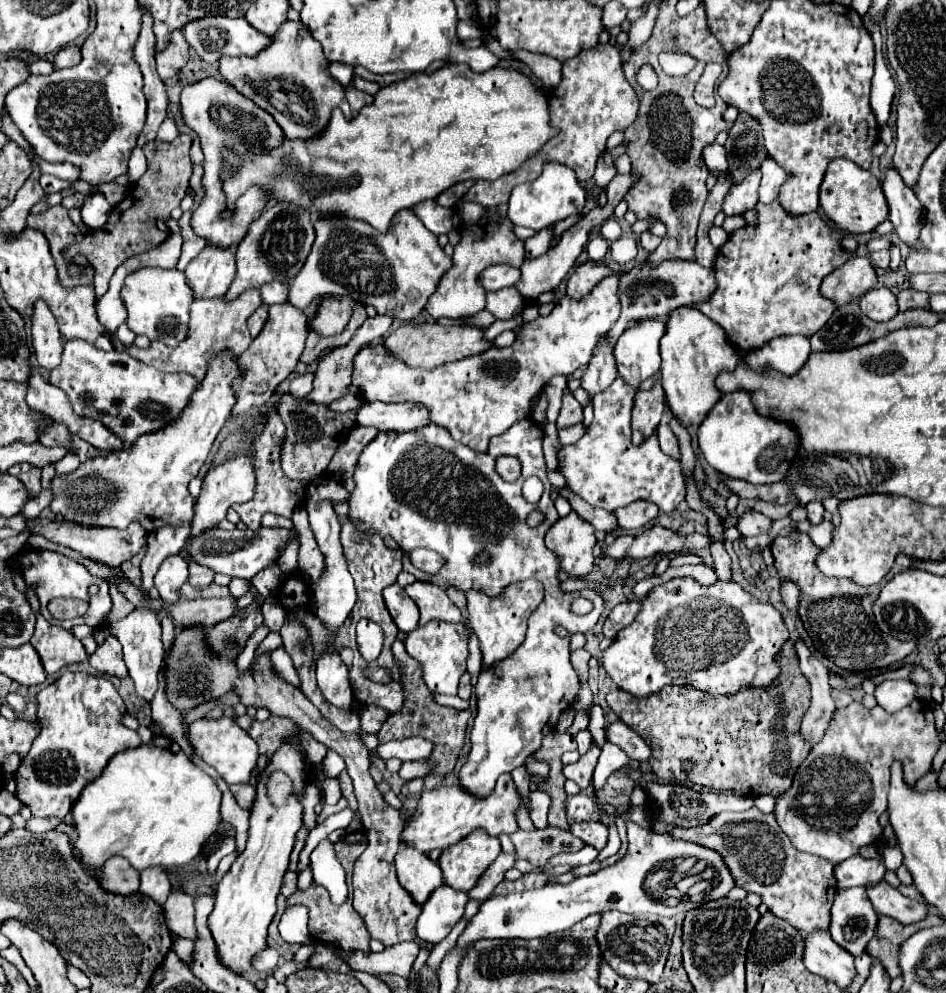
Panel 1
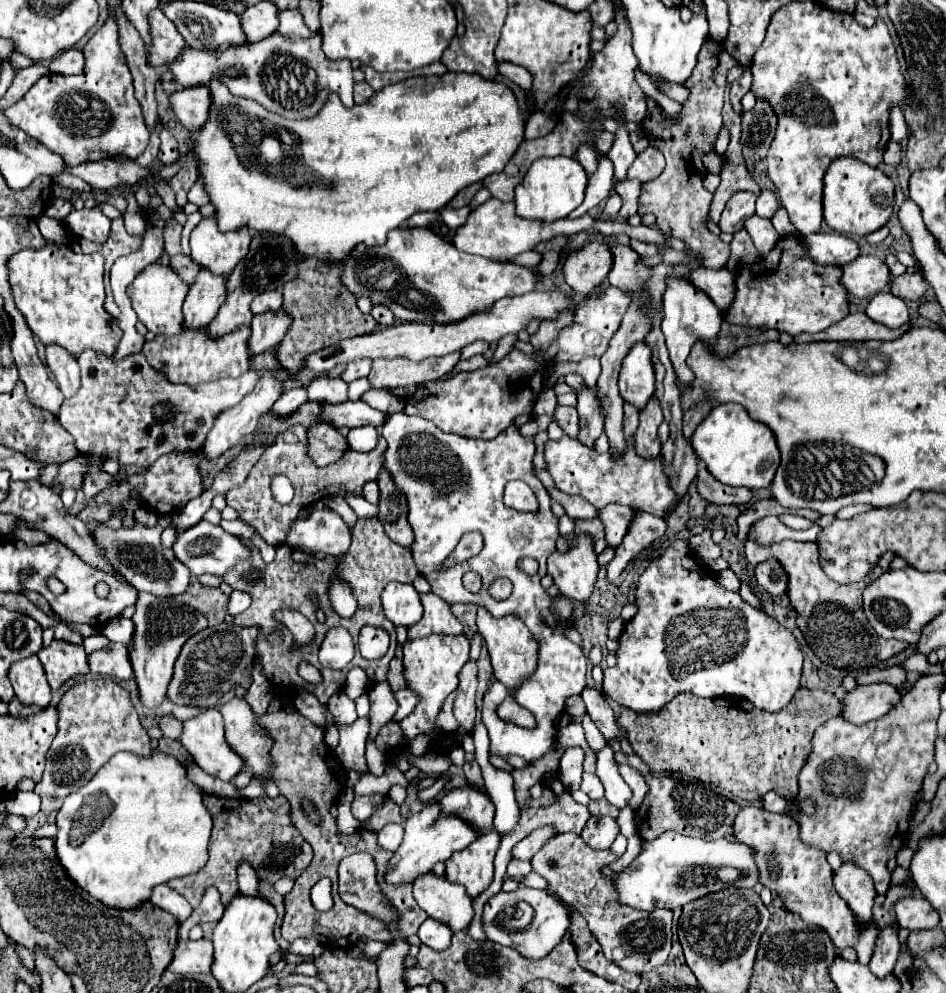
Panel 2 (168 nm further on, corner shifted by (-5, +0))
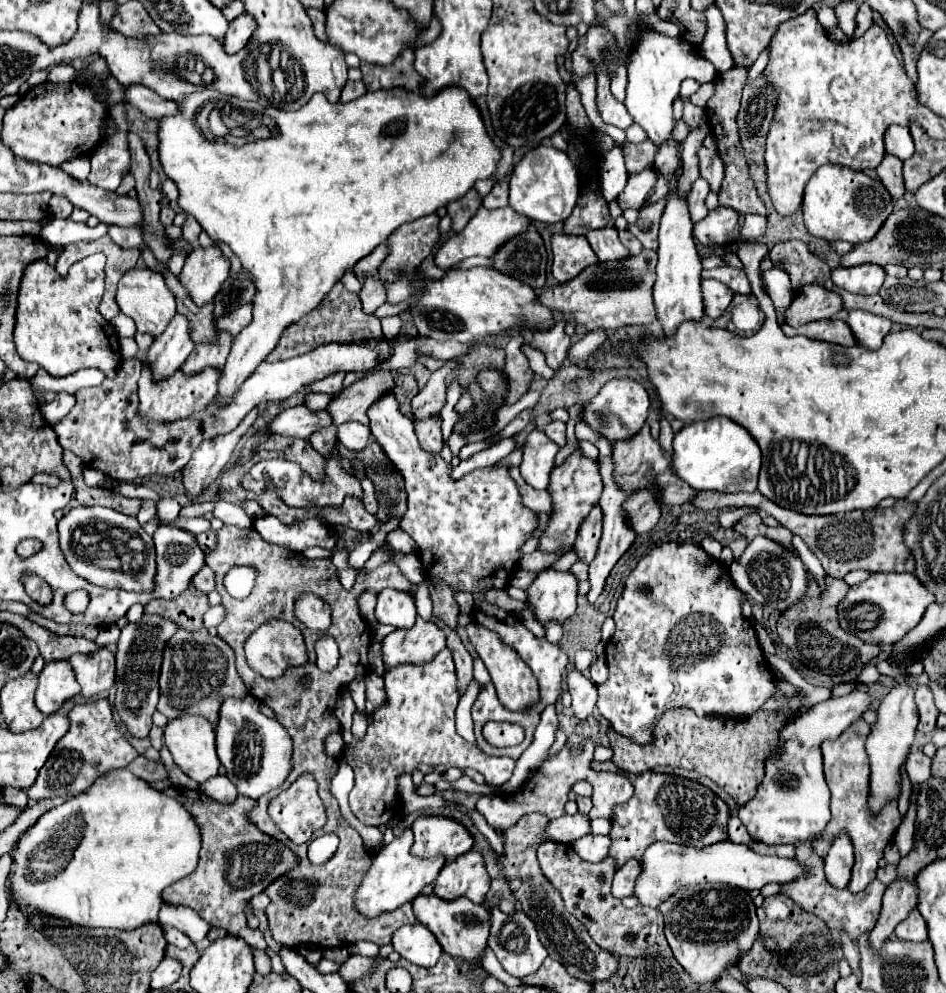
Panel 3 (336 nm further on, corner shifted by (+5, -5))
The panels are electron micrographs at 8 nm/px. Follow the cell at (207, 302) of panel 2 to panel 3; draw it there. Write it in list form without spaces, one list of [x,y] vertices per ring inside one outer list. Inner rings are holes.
[[[175,314],[165,332],[155,338],[153,346],[145,354],[145,360],[153,370],[153,378],[161,380],[171,376],[177,368],[183,366],[193,346],[195,344],[189,338],[189,322],[185,322],[181,314]]]

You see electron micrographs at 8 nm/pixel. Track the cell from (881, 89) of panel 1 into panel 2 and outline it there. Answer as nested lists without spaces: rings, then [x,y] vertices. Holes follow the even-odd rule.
[[[891,109],[891,121],[889,121],[889,125],[891,125],[891,141],[903,143],[903,141],[907,141],[911,137],[911,129],[909,129],[901,109]]]

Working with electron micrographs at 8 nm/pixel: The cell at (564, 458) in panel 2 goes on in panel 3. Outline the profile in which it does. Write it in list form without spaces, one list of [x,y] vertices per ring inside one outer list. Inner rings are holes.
[[[533,430],[523,444],[521,476],[533,488],[549,486],[549,472],[557,456],[557,444],[551,442],[543,432]]]

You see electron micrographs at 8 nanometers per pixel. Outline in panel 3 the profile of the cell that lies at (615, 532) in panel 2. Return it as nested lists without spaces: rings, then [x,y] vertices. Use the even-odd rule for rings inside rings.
[[[595,506],[591,510],[591,514],[585,518],[585,522],[581,524],[577,542],[573,546],[573,550],[579,554],[579,560],[583,560],[587,564],[593,562],[593,558],[597,554],[599,540],[601,540],[601,528],[603,528],[603,512],[599,506]]]

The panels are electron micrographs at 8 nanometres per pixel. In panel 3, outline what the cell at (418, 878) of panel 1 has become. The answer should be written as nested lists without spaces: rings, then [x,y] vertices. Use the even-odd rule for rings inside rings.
[[[419,894],[413,900],[413,912],[415,918],[435,934],[437,942],[443,946],[447,954],[459,956],[471,964],[479,964],[479,956],[487,946],[487,936],[489,936],[489,912],[485,906],[481,904],[477,906],[467,898],[445,900],[445,898],[437,898],[435,894],[431,896]]]

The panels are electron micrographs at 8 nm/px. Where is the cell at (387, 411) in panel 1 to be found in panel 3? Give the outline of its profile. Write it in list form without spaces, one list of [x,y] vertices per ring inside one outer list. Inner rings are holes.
[[[299,404],[281,410],[269,426],[273,434],[309,438],[313,430],[321,430],[321,426],[329,426],[329,424],[333,424],[333,418],[329,418],[327,410],[309,410],[305,404]]]

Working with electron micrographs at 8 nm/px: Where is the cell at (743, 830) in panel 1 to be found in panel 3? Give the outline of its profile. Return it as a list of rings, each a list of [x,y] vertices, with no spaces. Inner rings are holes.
[[[797,842],[795,858],[797,858],[797,862],[801,862],[801,866],[805,866],[805,874],[801,878],[795,878],[793,882],[787,882],[785,886],[781,886],[781,894],[791,898],[797,906],[801,906],[801,910],[821,918],[829,926],[829,930],[839,932],[839,934],[845,932],[853,942],[857,942],[857,938],[861,934],[867,934],[873,930],[879,910],[881,910],[883,892],[887,888],[885,884],[881,884],[879,880],[873,880],[863,892],[857,892],[857,894],[853,894],[849,890],[831,888],[823,874],[823,858],[819,854],[815,854],[811,842]]]

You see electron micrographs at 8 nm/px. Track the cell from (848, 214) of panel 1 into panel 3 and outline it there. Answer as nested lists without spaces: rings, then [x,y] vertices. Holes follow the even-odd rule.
[[[825,164],[821,166],[805,188],[803,198],[803,218],[811,236],[823,238],[827,242],[847,240],[851,244],[861,244],[871,240],[883,226],[887,216],[893,212],[893,198],[885,186],[867,176],[865,172],[849,170],[847,166]]]

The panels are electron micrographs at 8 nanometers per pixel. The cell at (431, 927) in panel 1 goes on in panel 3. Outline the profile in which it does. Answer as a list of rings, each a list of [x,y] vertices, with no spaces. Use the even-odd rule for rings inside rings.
[[[419,922],[413,926],[401,926],[393,934],[391,944],[403,958],[407,958],[409,962],[423,966],[423,968],[435,966],[435,962],[439,960],[439,954],[441,954],[441,946],[439,946],[437,938]]]

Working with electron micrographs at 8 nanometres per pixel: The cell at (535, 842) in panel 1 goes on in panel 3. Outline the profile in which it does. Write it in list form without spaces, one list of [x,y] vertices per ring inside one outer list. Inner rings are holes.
[[[543,842],[537,848],[537,860],[549,884],[553,884],[553,888],[559,890],[565,902],[565,910],[569,910],[569,914],[573,914],[577,920],[583,922],[595,944],[601,946],[605,952],[613,956],[625,954],[629,958],[637,958],[637,956],[645,956],[645,952],[655,944],[659,910],[645,906],[625,908],[621,900],[617,900],[611,894],[611,880],[615,872],[611,856],[607,856],[599,864],[591,864],[581,860],[567,844]]]

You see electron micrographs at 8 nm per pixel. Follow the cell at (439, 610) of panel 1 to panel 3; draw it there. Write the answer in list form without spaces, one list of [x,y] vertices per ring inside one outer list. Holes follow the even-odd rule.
[[[417,616],[415,624],[407,630],[395,630],[391,632],[385,640],[383,640],[383,660],[385,660],[385,668],[403,664],[403,662],[429,662],[433,660],[441,650],[445,648],[445,632],[433,622],[433,620],[423,620],[421,616]]]

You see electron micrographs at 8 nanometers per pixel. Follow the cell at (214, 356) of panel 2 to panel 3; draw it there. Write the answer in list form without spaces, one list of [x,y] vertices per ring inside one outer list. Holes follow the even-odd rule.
[[[143,366],[141,378],[139,378],[139,412],[155,422],[173,422],[191,416],[193,412],[203,410],[215,396],[217,396],[217,378],[221,370],[201,370],[201,374],[173,374],[173,378],[165,378],[161,382],[153,382],[153,374],[149,374],[149,366]]]

